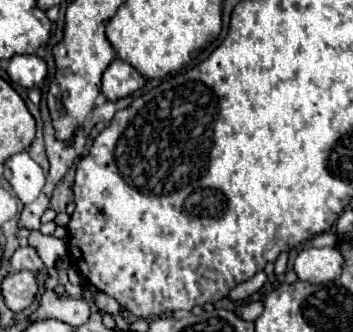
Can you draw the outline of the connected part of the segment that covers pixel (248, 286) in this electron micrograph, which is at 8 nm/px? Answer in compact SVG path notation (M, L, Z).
M256 272L250 280L246 280L246 282L238 284L238 288L234 288L234 290L230 292L230 300L240 302L240 300L250 298L254 292L258 292L258 290L262 288L262 284L264 284L264 282L266 282L266 274L264 274L264 272Z

